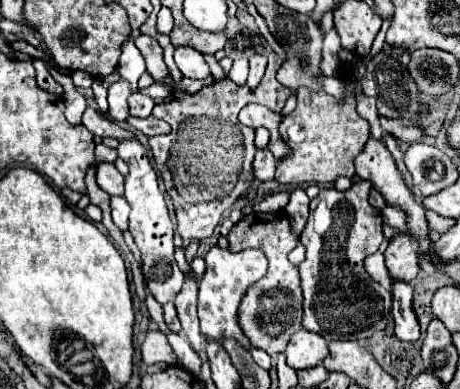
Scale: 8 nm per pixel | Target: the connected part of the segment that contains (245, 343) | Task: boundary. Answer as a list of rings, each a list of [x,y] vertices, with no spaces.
[[[212,245],[210,251],[204,255],[204,261],[206,271],[200,279],[198,289],[198,319],[202,337],[218,343],[222,343],[224,339],[234,339],[238,345],[250,351],[250,339],[242,333],[242,327],[238,325],[238,309],[248,287],[266,275],[268,261],[264,253],[260,249],[232,253],[228,249],[222,249],[220,245]]]

